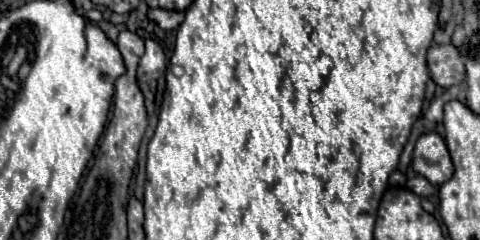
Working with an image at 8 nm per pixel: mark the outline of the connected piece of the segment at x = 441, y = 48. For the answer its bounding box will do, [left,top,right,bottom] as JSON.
[428,45,464,89]

